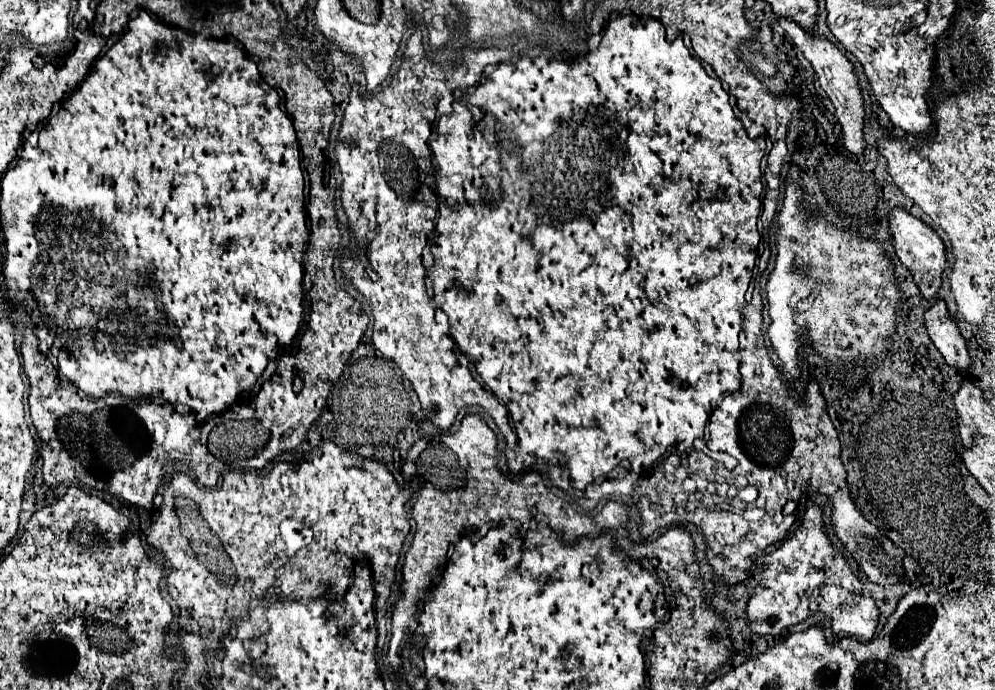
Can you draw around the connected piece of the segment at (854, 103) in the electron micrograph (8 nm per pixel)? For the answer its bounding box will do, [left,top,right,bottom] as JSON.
[778,17,864,155]

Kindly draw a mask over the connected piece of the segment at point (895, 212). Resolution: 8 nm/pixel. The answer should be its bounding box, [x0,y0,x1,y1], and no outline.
[888,207,946,299]

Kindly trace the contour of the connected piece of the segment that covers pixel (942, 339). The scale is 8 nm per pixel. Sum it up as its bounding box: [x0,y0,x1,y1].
[924,299,970,369]

